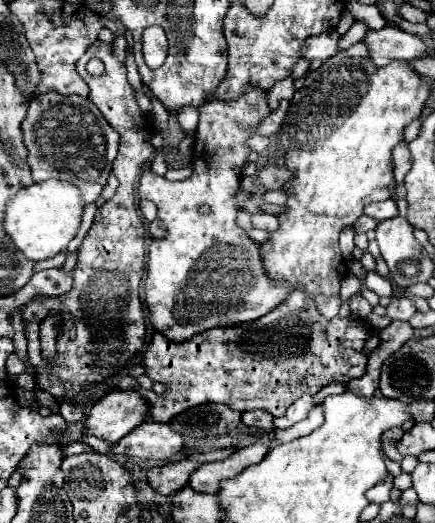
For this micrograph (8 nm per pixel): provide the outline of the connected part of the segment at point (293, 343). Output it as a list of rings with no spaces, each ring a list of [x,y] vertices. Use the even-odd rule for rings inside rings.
[[[297,288],[279,308],[275,308],[257,322],[237,324],[229,328],[211,328],[209,332],[203,332],[203,340],[199,346],[193,340],[171,342],[157,332],[143,354],[141,366],[153,382],[161,382],[167,390],[161,395],[155,394],[153,390],[142,389],[139,385],[129,390],[143,395],[149,405],[148,414],[156,422],[167,422],[179,412],[189,410],[191,406],[207,402],[223,402],[235,408],[237,412],[261,408],[267,410],[271,416],[283,416],[285,410],[303,394],[317,394],[323,386],[331,382],[349,382],[351,378],[363,376],[367,366],[363,344],[369,334],[371,326],[367,326],[359,318],[355,318],[355,322],[353,318],[325,320],[321,314],[317,314],[315,302],[301,288]]]

